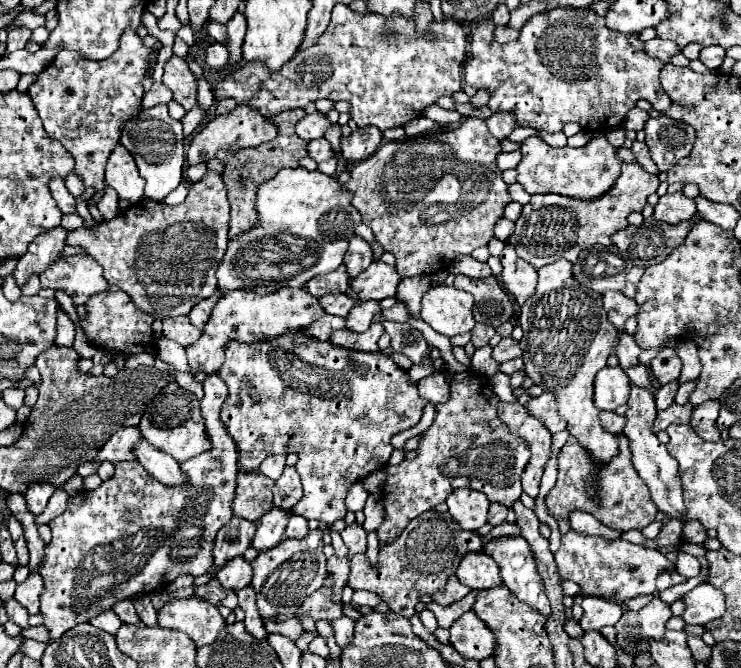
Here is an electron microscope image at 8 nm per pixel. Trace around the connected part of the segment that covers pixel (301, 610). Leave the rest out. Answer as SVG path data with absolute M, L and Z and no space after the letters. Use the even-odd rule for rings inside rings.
M330 573L326 583L320 587L320 591L312 593L296 611L296 619L302 619L302 617L312 617L314 621L336 621L340 617L344 617L344 611L342 611L342 603L334 603L332 601L332 595L334 595L334 575Z

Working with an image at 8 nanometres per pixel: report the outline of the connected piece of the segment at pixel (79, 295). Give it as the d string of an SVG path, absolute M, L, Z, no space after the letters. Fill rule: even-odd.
M90 255L62 257L40 273L42 287L62 289L74 299L74 305L84 305L92 295L110 287L102 267Z

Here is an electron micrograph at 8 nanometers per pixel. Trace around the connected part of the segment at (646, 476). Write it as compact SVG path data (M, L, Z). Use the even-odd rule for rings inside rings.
M632 385L630 391L630 399L628 399L628 411L626 411L626 427L624 433L630 439L630 449L632 449L632 461L634 461L634 469L638 471L638 475L642 477L642 481L648 485L650 493L652 493L652 501L658 505L658 509L670 517L670 519L678 519L685 521L686 507L682 501L682 483L680 483L680 473L678 473L678 463L676 459L672 459L666 451L666 445L662 445L658 441L658 437L652 433L652 425L656 419L656 403L654 397L644 389L644 387L636 387Z

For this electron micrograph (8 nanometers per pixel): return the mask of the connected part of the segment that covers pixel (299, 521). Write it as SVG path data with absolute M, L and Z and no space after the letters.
M292 515L284 535L290 537L290 539L304 539L308 535L308 521L304 517L300 517L300 515Z

